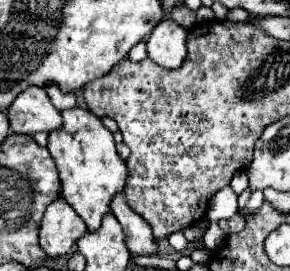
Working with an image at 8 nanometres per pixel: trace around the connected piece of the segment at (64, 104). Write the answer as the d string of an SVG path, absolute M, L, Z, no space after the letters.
M54 83L44 85L44 89L46 89L52 105L54 105L58 111L64 111L64 109L70 109L70 107L76 105L76 95L74 95L74 93L62 93L60 87L56 87Z

